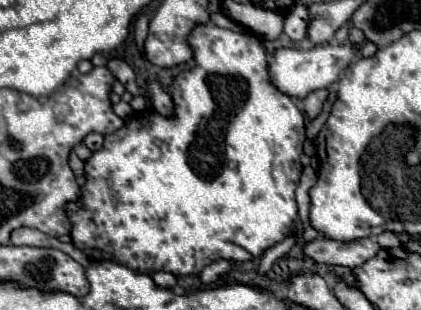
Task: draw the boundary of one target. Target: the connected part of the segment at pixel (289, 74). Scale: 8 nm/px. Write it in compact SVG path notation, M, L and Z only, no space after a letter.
M324 44L310 50L280 48L274 54L274 62L270 62L270 80L280 92L288 96L304 98L306 94L318 88L328 88L330 84L334 84L340 78L340 74L346 70L346 66L356 58L356 52L358 50L352 44L336 44L336 46Z

